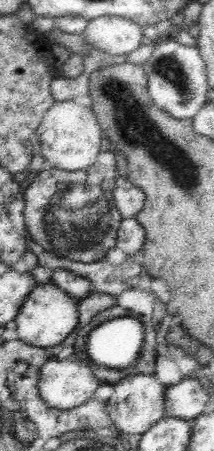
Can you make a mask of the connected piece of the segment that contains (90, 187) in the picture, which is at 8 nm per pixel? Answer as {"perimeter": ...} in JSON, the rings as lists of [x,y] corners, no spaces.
{"perimeter":[[[100,152],[95,163],[84,170],[67,172],[59,168],[41,170],[24,193],[24,215],[26,230],[37,244],[45,244],[53,253],[80,263],[96,263],[105,259],[110,248],[116,246],[119,222],[122,217],[117,212],[111,196],[115,181],[122,175],[115,166],[115,152]]]}

